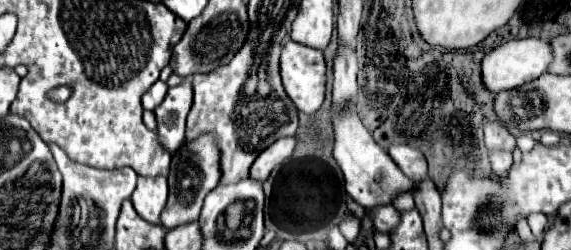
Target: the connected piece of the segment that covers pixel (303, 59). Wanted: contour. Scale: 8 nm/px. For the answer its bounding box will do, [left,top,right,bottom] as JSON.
[281,42,327,112]

